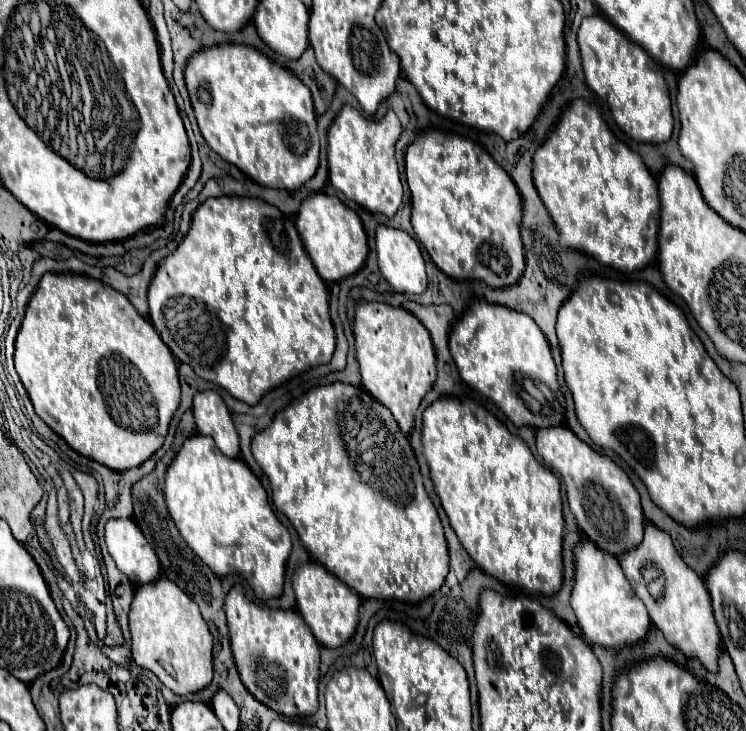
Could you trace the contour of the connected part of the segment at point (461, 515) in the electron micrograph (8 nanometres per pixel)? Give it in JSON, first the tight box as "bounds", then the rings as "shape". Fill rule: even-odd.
{"bounds":[423,397,563,595],"shape":[[[441,397],[423,413],[425,459],[441,505],[457,533],[461,545],[471,559],[491,577],[505,585],[525,587],[531,593],[555,595],[563,581],[563,505],[559,479],[537,463],[529,447],[483,405],[461,401],[457,397]]]}

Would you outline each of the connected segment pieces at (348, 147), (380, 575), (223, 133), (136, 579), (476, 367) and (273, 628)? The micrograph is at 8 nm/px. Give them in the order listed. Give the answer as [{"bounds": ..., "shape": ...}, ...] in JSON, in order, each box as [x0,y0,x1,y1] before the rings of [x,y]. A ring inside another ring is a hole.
[{"bounds":[329,105,403,217],"shape":[[[345,105],[329,127],[329,181],[347,199],[365,207],[371,213],[393,217],[401,205],[403,187],[395,161],[395,143],[401,135],[401,123],[389,109],[383,119],[369,121],[351,105]]]},{"bounds":[251,383,449,603],"shape":[[[329,383],[329,385],[313,387],[295,399],[293,403],[289,403],[285,409],[281,409],[275,415],[275,419],[271,421],[271,425],[253,437],[251,451],[253,451],[255,461],[259,463],[259,467],[263,469],[263,473],[267,475],[267,479],[271,483],[275,507],[283,515],[287,515],[287,519],[293,523],[293,527],[297,529],[299,539],[303,541],[307,551],[315,559],[319,559],[319,563],[323,567],[329,567],[329,571],[333,571],[333,575],[337,575],[345,585],[353,587],[353,591],[357,591],[361,597],[367,597],[367,599],[399,599],[405,603],[419,603],[419,601],[427,599],[429,595],[433,595],[443,585],[443,581],[449,573],[447,541],[443,535],[443,525],[439,521],[437,509],[429,501],[429,495],[423,487],[423,479],[419,473],[415,453],[409,445],[407,435],[403,435],[397,421],[393,419],[391,411],[385,405],[381,405],[377,399],[373,399],[365,389],[353,387],[347,383]]]},{"bounds":[185,43,319,191],"shape":[[[225,43],[197,51],[185,67],[185,83],[201,135],[209,147],[253,181],[271,189],[295,191],[315,175],[319,167],[319,137],[311,91],[293,71],[283,69],[251,45]]]},{"bounds":[105,519,159,585],"shape":[[[109,519],[105,525],[107,549],[133,585],[153,583],[159,577],[159,559],[143,531],[131,519]]]},{"bounds":[449,297,565,429],"shape":[[[475,297],[467,307],[467,311],[457,319],[449,335],[449,349],[461,379],[473,389],[477,389],[481,395],[495,401],[515,425],[529,425],[533,429],[541,429],[541,427],[553,427],[563,423],[565,399],[559,389],[557,367],[545,335],[529,315]]]},{"bounds":[225,585,321,715],"shape":[[[241,585],[231,587],[227,593],[225,615],[235,665],[249,693],[281,715],[313,715],[317,711],[321,647],[301,615],[293,609],[259,607],[245,595]]]}]

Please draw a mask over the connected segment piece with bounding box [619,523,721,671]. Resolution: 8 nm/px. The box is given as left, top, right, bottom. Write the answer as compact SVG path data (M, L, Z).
M645 523L645 537L641 545L625 551L619 561L631 587L647 605L653 625L661 629L667 641L681 649L687 657L697 657L709 671L715 671L721 637L713 619L711 597L703 579L679 557L671 537L653 523Z

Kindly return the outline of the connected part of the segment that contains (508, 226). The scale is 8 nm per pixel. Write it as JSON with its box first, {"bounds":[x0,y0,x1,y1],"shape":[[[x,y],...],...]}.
{"bounds":[405,129,525,287],"shape":[[[429,129],[417,133],[405,151],[405,175],[411,189],[411,225],[417,239],[427,249],[433,263],[451,279],[477,279],[491,287],[507,287],[515,283],[525,267],[523,243],[519,233],[521,195],[509,175],[493,161],[493,157],[466,137]]]}

